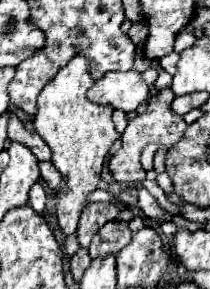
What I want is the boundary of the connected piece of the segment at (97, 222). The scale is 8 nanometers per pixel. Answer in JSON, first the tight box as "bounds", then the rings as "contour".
{"bounds":[78,202,122,248],"contour":[[[98,202],[98,204],[90,204],[88,208],[84,208],[82,216],[80,216],[80,224],[78,224],[78,244],[80,248],[88,248],[92,236],[110,220],[116,220],[118,212],[122,208],[108,204],[108,202]]]}

